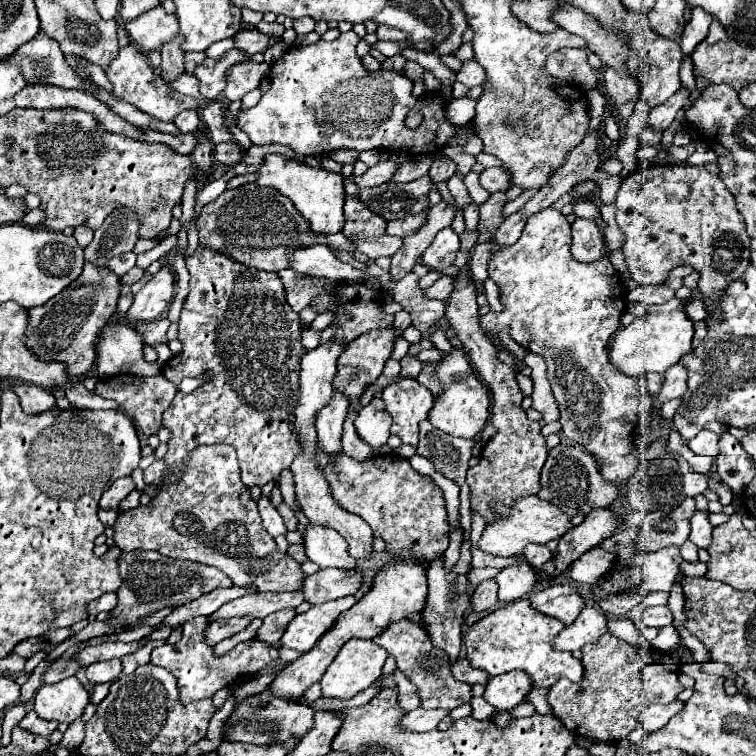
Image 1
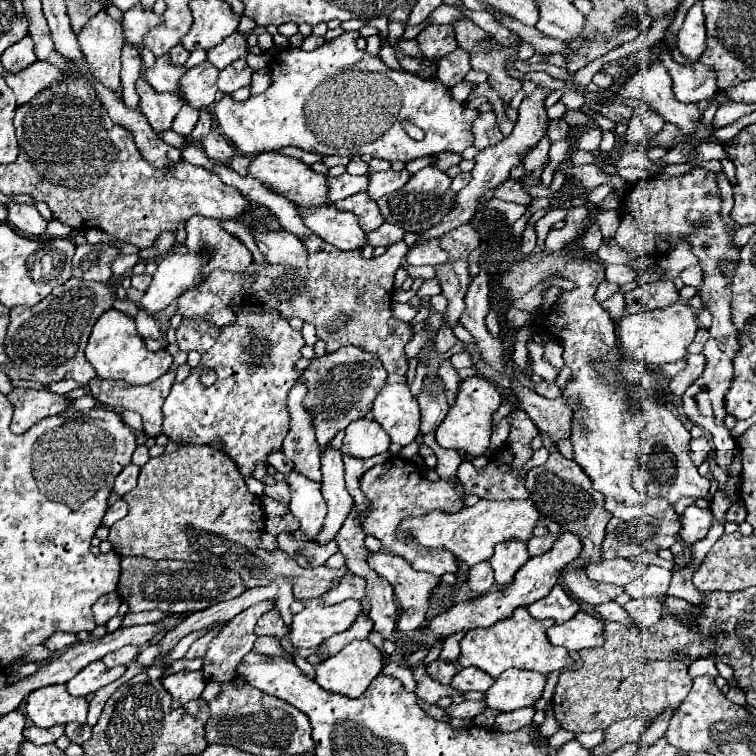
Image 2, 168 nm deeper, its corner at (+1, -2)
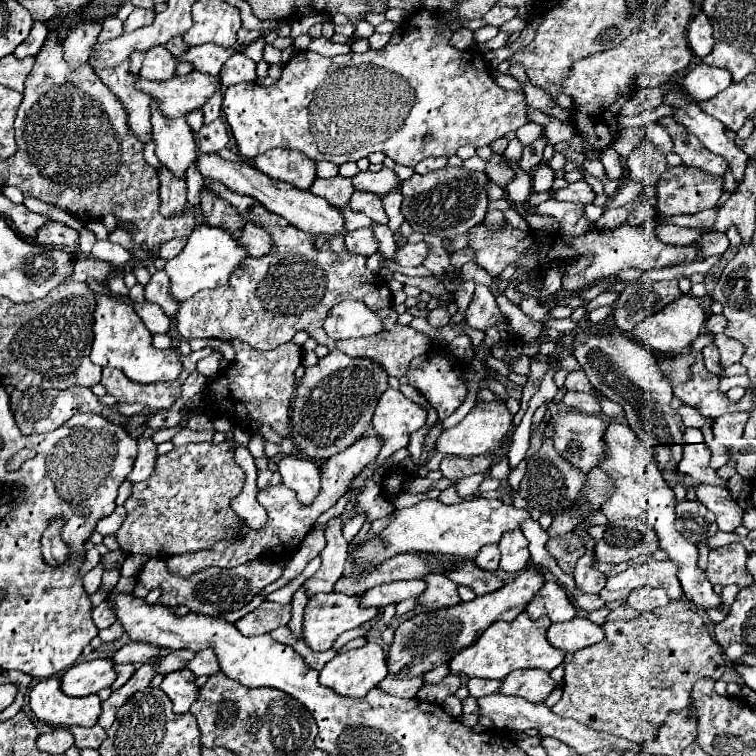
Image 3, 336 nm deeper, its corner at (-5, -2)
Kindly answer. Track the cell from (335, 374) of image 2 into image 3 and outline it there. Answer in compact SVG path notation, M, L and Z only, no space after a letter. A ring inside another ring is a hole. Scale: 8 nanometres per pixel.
M330 351L314 367L306 369L296 385L290 411L290 437L296 441L296 449L310 459L328 459L348 449L370 429L374 407L386 389L388 373L378 363Z

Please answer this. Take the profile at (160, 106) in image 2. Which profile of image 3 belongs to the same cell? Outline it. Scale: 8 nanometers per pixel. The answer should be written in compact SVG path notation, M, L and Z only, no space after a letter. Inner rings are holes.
M152 99L152 139L156 157L176 177L186 177L186 169L196 161L196 141L184 117L166 119Z

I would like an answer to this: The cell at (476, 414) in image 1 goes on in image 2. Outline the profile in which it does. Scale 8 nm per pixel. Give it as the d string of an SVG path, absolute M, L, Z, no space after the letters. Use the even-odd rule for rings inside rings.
M482 377L464 379L460 383L454 405L450 407L446 419L436 429L438 445L444 447L444 449L464 451L464 453L468 453L472 457L484 455L488 451L488 447L490 447L490 433L492 433L490 421L492 421L494 411L500 407L500 403L502 403L502 395L498 393L498 389L492 383L488 383Z

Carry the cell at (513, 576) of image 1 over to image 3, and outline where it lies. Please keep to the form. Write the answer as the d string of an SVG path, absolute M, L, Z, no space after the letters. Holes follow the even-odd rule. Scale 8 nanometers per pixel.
M520 529L508 531L500 539L500 569L508 573L518 573L530 563L530 553L528 553L528 541Z

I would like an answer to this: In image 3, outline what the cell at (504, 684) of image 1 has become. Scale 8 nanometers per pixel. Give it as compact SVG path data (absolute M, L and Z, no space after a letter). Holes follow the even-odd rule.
M520 669L506 675L502 681L500 693L504 695L518 695L532 703L542 703L554 691L556 681L542 669Z

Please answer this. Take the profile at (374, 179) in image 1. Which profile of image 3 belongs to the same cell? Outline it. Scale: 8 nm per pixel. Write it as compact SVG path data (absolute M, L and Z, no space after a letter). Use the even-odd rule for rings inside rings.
M338 175L338 177L332 177L332 179L316 177L308 191L318 195L318 197L324 197L332 207L342 207L350 201L350 197L354 193L354 187L352 187L350 179Z

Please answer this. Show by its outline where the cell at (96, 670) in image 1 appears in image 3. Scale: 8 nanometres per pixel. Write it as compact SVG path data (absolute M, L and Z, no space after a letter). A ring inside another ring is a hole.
M94 659L72 665L60 679L60 687L70 697L86 697L110 687L116 679L116 671L110 659Z

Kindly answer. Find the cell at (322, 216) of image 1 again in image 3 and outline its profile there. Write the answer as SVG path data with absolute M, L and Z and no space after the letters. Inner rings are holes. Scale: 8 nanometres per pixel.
M270 149L254 159L254 167L270 179L290 183L298 189L308 189L316 179L312 159L290 149Z

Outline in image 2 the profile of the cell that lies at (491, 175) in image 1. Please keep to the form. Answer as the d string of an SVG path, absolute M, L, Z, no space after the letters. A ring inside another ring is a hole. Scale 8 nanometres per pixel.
M506 179L502 185L498 185L494 189L494 197L498 199L504 199L504 201L514 201L514 203L528 203L532 197L530 193L524 191L522 183L520 181L512 181L512 179Z

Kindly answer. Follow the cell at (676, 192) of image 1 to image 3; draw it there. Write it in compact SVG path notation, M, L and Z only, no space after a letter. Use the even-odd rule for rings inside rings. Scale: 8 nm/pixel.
M678 165L672 169L666 169L664 175L658 181L658 215L670 217L670 215L692 215L696 211L704 211L704 209L712 209L716 207L720 195L722 195L722 177L712 177L706 175L704 171L696 169L696 167L686 167L686 165Z

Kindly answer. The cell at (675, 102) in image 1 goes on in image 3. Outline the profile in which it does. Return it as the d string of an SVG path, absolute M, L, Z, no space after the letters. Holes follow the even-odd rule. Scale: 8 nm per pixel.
M698 63L694 69L688 69L686 75L680 81L692 97L698 101L712 99L720 91L724 91L732 83L732 75L728 75L726 69L712 67L706 63Z

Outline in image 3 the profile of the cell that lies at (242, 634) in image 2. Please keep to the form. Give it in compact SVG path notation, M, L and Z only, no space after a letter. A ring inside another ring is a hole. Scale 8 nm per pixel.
M204 649L204 651L198 651L196 657L194 657L186 667L188 667L196 677L200 677L200 675L210 677L210 675L218 673L218 659L216 659L216 655L212 653L212 649Z

